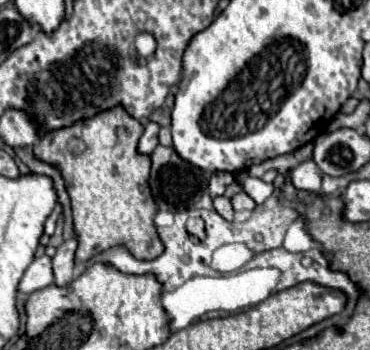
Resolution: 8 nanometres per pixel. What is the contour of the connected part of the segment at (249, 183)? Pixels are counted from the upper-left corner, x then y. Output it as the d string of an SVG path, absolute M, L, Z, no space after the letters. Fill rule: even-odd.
M248 173L240 175L236 181L244 185L244 191L246 191L258 205L264 203L264 199L268 199L268 197L274 193L274 185L272 185L272 183L264 183L262 179L250 177Z

